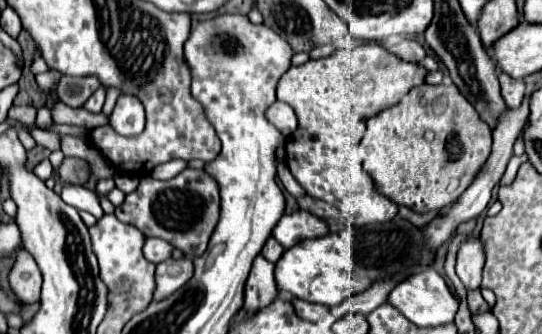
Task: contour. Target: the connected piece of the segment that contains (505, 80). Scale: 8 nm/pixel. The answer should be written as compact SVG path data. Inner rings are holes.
M500 74L500 88L502 88L502 98L510 108L520 108L524 94L522 94L522 80L514 80L508 74Z

